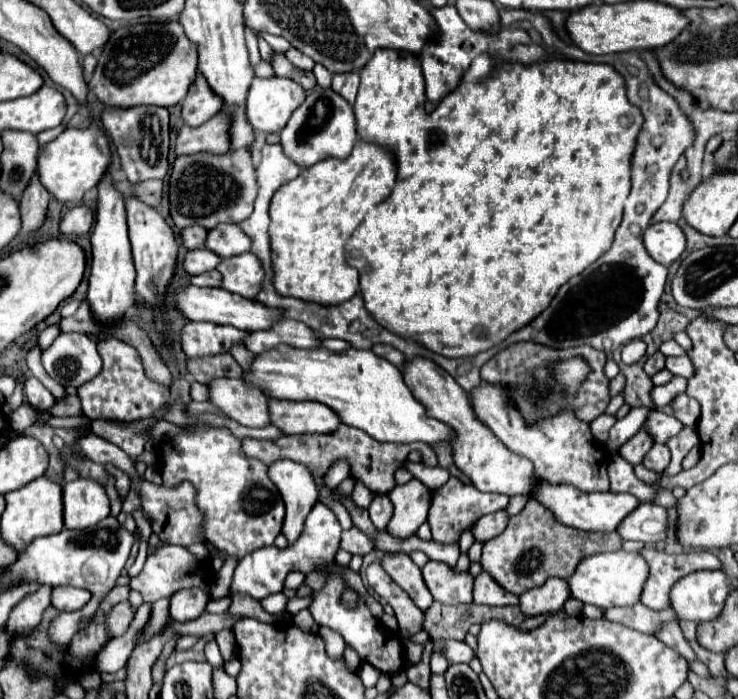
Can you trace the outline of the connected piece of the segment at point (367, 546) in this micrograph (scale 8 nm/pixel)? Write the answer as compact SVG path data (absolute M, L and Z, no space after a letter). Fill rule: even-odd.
M350 529L350 531L342 531L342 541L340 547L352 555L360 555L364 557L366 553L372 551L372 541L360 531L360 529Z

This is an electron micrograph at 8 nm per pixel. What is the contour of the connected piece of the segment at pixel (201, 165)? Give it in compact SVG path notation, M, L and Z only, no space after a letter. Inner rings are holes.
M248 149L230 151L226 155L182 155L176 157L170 173L170 217L180 229L190 225L214 229L218 223L240 223L250 217L256 193L256 169Z

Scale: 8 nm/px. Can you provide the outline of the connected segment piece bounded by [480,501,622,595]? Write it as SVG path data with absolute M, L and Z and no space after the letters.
M528 501L526 507L510 517L508 527L498 537L486 541L482 547L482 571L490 573L490 577L514 595L522 595L524 591L542 585L550 577L568 579L576 565L594 553L604 551L620 551L622 539L614 533L588 533L574 527L560 525L538 501Z

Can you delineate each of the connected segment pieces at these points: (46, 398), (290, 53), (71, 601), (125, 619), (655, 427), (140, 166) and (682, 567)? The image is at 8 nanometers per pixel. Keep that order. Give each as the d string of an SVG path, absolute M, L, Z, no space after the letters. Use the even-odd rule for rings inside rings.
M28 377L28 381L26 381L26 397L28 397L28 403L32 407L36 407L38 411L48 411L54 405L52 393L36 377Z
M290 47L290 49L286 51L286 57L288 57L288 61L290 61L292 65L296 65L296 67L302 69L302 71L312 71L312 69L314 69L314 61L312 61L310 57L306 57L304 53L300 53L298 49L294 49L294 47Z
M52 587L52 605L58 611L76 611L90 601L90 591L76 587Z
M128 599L122 601L122 603L118 603L118 605L108 613L108 617L106 617L106 625L108 625L110 635L112 635L112 637L124 635L126 629L128 629L128 625L130 625L132 619L134 619L134 613L136 613L136 609L130 605Z
M650 411L642 429L648 433L650 431L650 437L654 443L660 443L664 445L668 439L672 439L674 435L678 435L682 431L682 423L676 419L676 417L670 417L662 411Z
M138 105L136 109L114 109L106 107L100 113L102 127L110 133L116 151L120 155L122 171L130 183L144 179L164 179L168 173L168 109Z
M642 549L640 553L650 567L640 603L654 611L670 607L670 589L684 575L690 575L698 569L722 569L720 559L708 551L700 553L688 551L688 553L668 555L656 549Z

